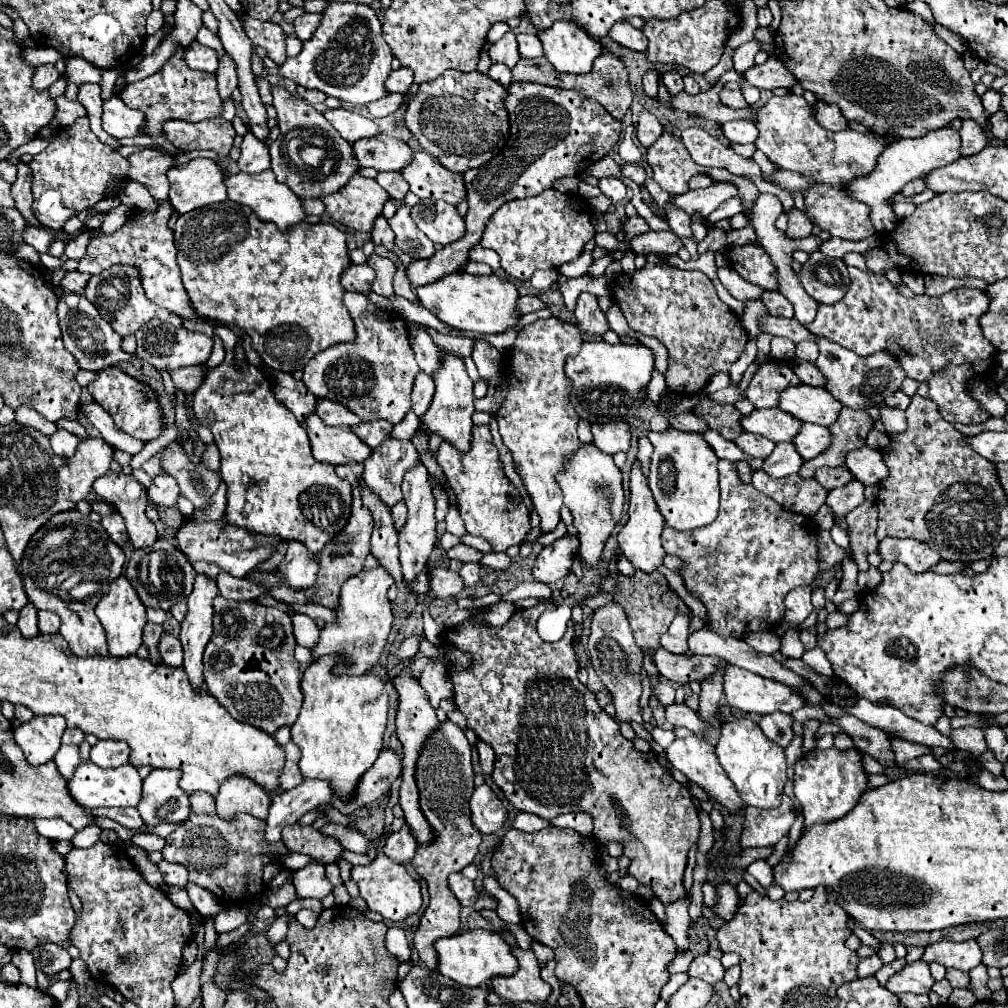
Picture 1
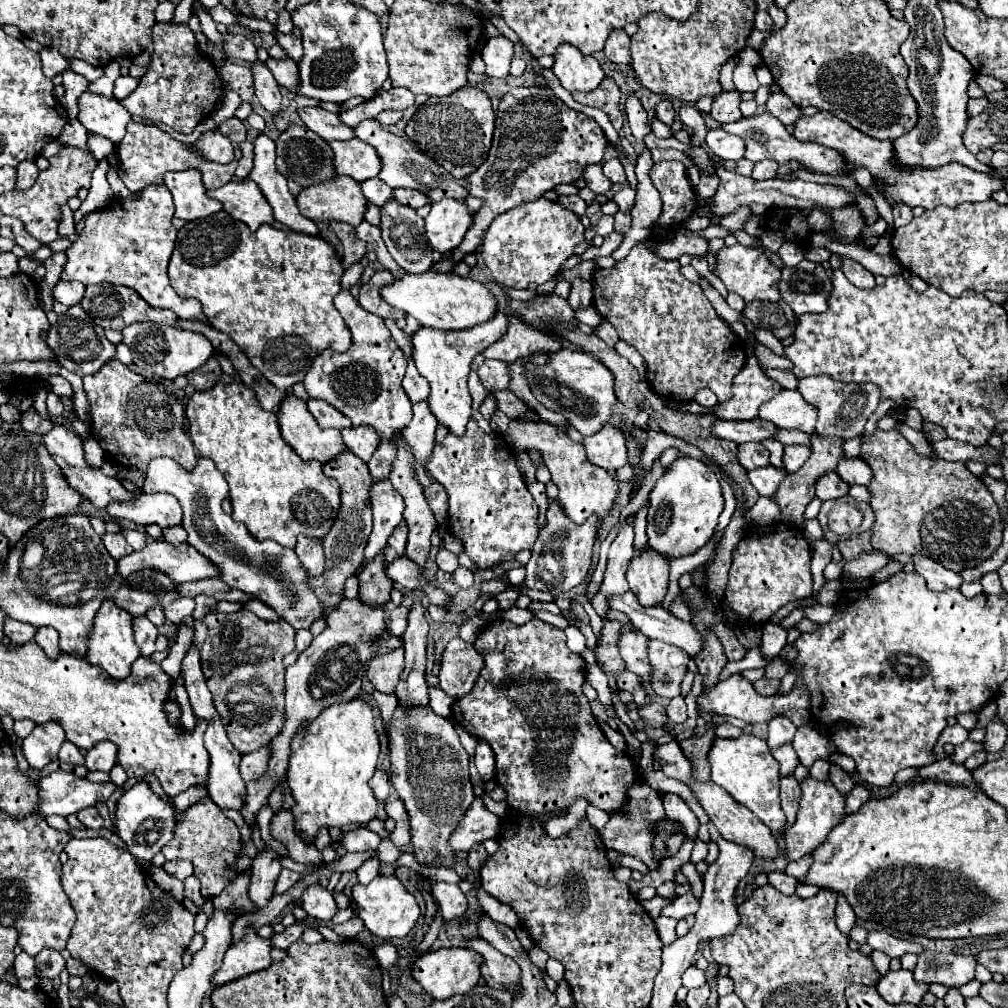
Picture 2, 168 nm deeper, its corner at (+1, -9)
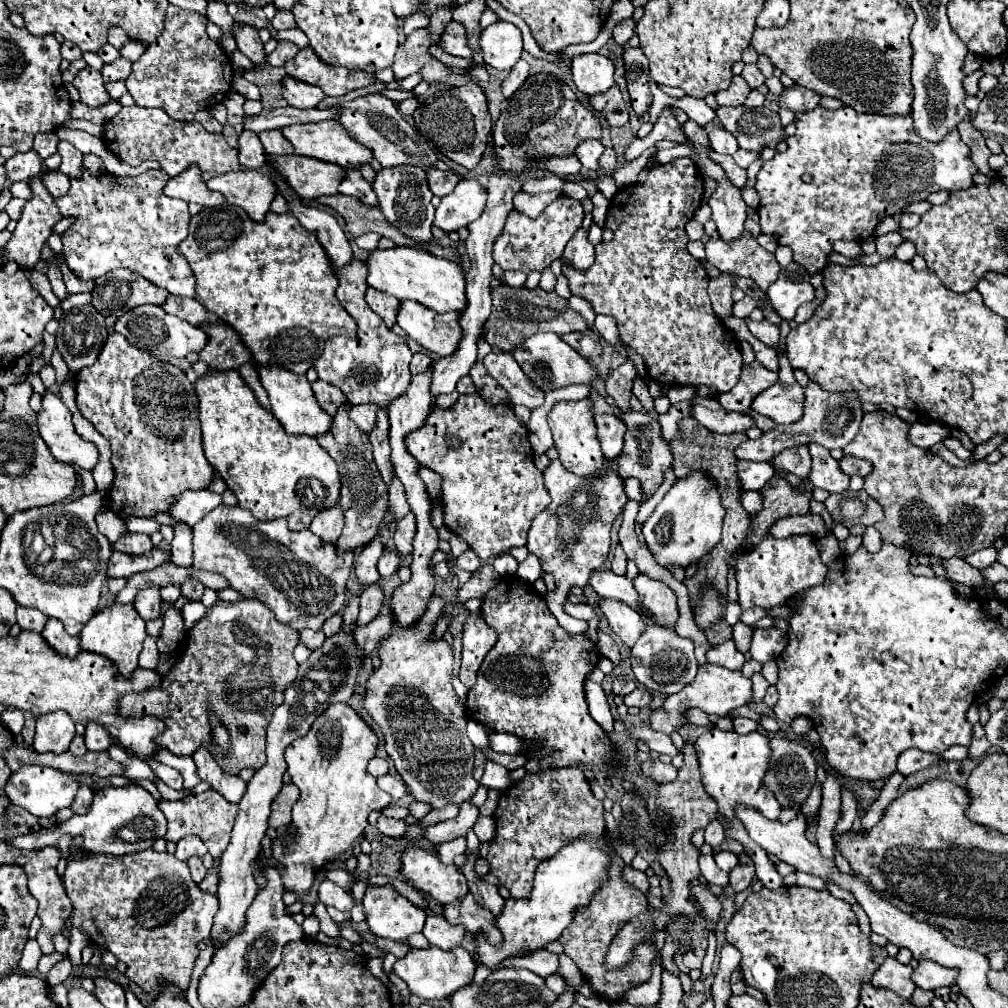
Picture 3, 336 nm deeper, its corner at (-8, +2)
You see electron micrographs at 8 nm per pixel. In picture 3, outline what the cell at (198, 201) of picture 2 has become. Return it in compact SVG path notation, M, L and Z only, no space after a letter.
M190 167L178 177L172 177L164 187L164 195L184 199L188 203L198 203L202 207L216 207L224 203L224 197L220 193L206 187L198 167Z

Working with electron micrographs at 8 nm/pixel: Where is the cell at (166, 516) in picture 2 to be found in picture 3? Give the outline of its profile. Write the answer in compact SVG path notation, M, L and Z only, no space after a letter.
M204 489L204 491L184 491L178 497L176 505L172 505L170 515L174 519L180 519L186 525L194 527L198 521L202 521L220 503L222 503L222 495L212 493L208 489Z

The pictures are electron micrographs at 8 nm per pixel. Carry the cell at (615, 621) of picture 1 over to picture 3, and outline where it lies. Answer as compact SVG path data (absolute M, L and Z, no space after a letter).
M608 407L606 413L612 413L612 415L620 417L620 421L624 421L624 425L626 425L624 449L622 449L620 459L618 459L618 475L622 479L636 477L642 483L644 493L646 495L654 495L656 489L664 481L666 469L672 467L672 461L674 461L672 451L668 447L668 441L662 439L660 423L658 423L656 415L654 413L642 413L642 411L626 411L626 413L622 413L618 407Z

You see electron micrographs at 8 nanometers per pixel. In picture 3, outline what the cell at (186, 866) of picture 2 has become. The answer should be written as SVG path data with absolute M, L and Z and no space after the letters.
M188 835L176 843L176 857L180 861L186 861L188 857L194 857L194 855L204 857L206 851L208 849L206 849L204 841L200 841L200 837L196 837L196 835Z

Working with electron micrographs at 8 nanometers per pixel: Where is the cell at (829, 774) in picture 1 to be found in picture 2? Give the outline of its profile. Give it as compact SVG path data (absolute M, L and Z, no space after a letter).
M807 776L799 786L801 786L803 794L801 794L797 818L795 818L793 826L785 832L785 850L783 850L783 854L787 856L789 862L795 862L795 860L815 852L815 848L823 844L827 834L845 818L845 800L847 800L847 796L843 796L835 788L835 784L831 784L831 780L815 780L811 776Z

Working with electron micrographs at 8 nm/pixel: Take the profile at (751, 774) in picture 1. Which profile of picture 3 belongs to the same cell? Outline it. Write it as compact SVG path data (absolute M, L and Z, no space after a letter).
M718 727L710 729L708 733L700 735L696 741L696 753L700 761L700 773L702 773L702 787L704 791L716 801L718 815L726 821L724 835L726 839L734 839L744 847L744 853L756 863L756 877L762 881L766 889L780 889L784 885L782 876L774 871L774 863L768 859L768 853L757 843L752 841L741 821L736 817L736 805L752 807L768 819L778 819L780 805L772 793L768 793L762 787L762 777L768 771L768 759L772 755L772 749L768 745L768 737L764 737L758 731L752 731L748 735L738 735L736 731L720 731Z

